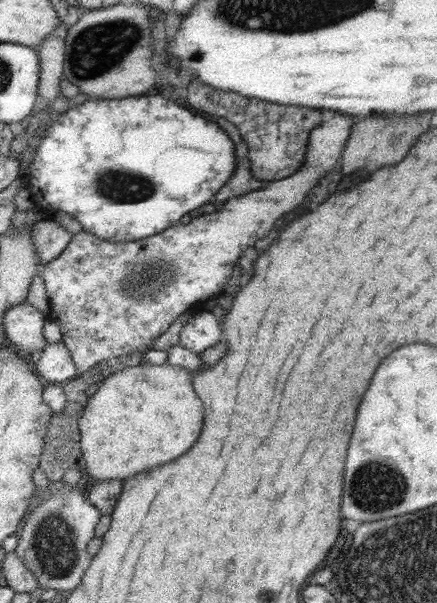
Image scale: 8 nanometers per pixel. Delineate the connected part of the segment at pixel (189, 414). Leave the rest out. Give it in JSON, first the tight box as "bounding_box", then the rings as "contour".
{"bounding_box":[77,361,203,482],"contour":[[[142,361],[139,366],[126,367],[102,382],[101,389],[89,399],[89,405],[77,422],[81,453],[91,482],[124,480],[135,473],[165,465],[187,453],[199,439],[203,429],[203,405],[193,391],[193,374],[187,368],[171,365],[168,361],[162,365]]]}

